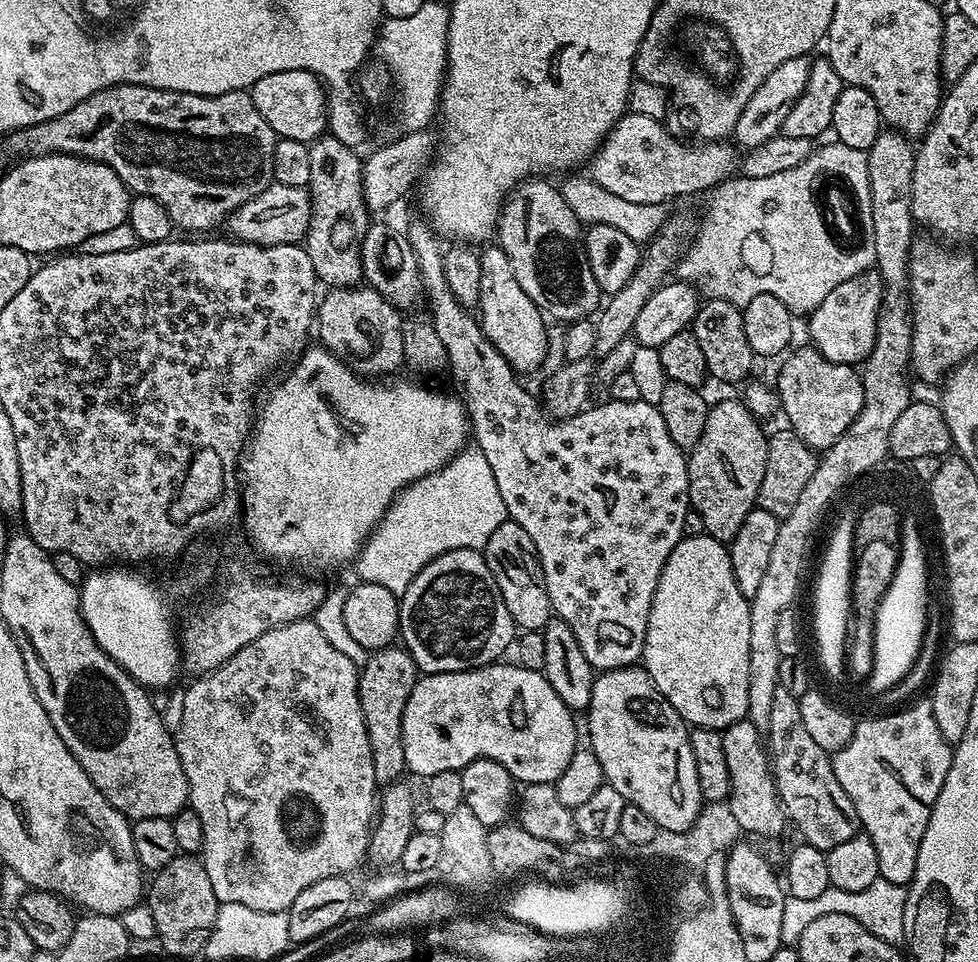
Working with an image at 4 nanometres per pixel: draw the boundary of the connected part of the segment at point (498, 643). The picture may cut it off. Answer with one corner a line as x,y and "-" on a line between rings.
474,548
450,550
434,558
412,579
404,595
399,597
399,601
399,639
412,655
417,669
424,674
461,672
495,664
503,657
500,655
507,648
509,651
513,647
518,636
516,624
512,621
510,610
506,610
506,602
502,602
498,582
494,582
494,574
490,572
490,566
484,560
484,553

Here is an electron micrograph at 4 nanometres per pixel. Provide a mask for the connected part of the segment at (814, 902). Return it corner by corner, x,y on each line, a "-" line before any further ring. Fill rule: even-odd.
882,879
866,886
866,890
857,892
847,892
829,886
826,890
822,890
822,894
818,894
818,898
788,896
783,901
782,938
785,945
795,945
800,939
802,930
806,930
806,926
810,926
810,922
814,922
814,918
823,918
826,914
846,914
850,918
854,918
854,922
862,922
862,926
866,926
866,930
870,930
870,934
882,938
882,942
900,946
906,940
904,919
906,918
907,901
908,889
905,885
886,882

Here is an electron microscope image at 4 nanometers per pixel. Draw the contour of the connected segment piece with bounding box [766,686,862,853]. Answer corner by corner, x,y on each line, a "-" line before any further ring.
779,686
774,690
774,703
770,709
770,722
766,729
766,747
772,755
770,763
772,776
776,780
776,792
780,796
780,802
784,806
791,827
793,824
800,831
799,839
803,843
827,853
834,850
834,846
861,835
858,810
854,810
854,802
846,798
846,790
842,790
838,778
834,778
832,756
826,750
822,750
822,746
818,746
818,742
814,742
814,737
806,730
806,726
802,723
802,710
798,697
790,694
790,690

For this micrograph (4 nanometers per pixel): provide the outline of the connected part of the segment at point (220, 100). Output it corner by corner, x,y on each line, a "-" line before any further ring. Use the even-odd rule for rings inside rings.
115,84
106,90
98,90
98,94
90,94
90,98
66,110
66,114
58,114
58,118
9,132
3,137
2,144
6,155
16,156
12,158
59,154
99,160
122,178
129,193
162,202
177,229
185,228
188,234
208,234
211,228
219,224
221,227
238,206
250,202
250,198
262,194
262,190
273,184
277,139
270,122
258,114
251,91
203,96
175,92
172,88
162,90
141,84

